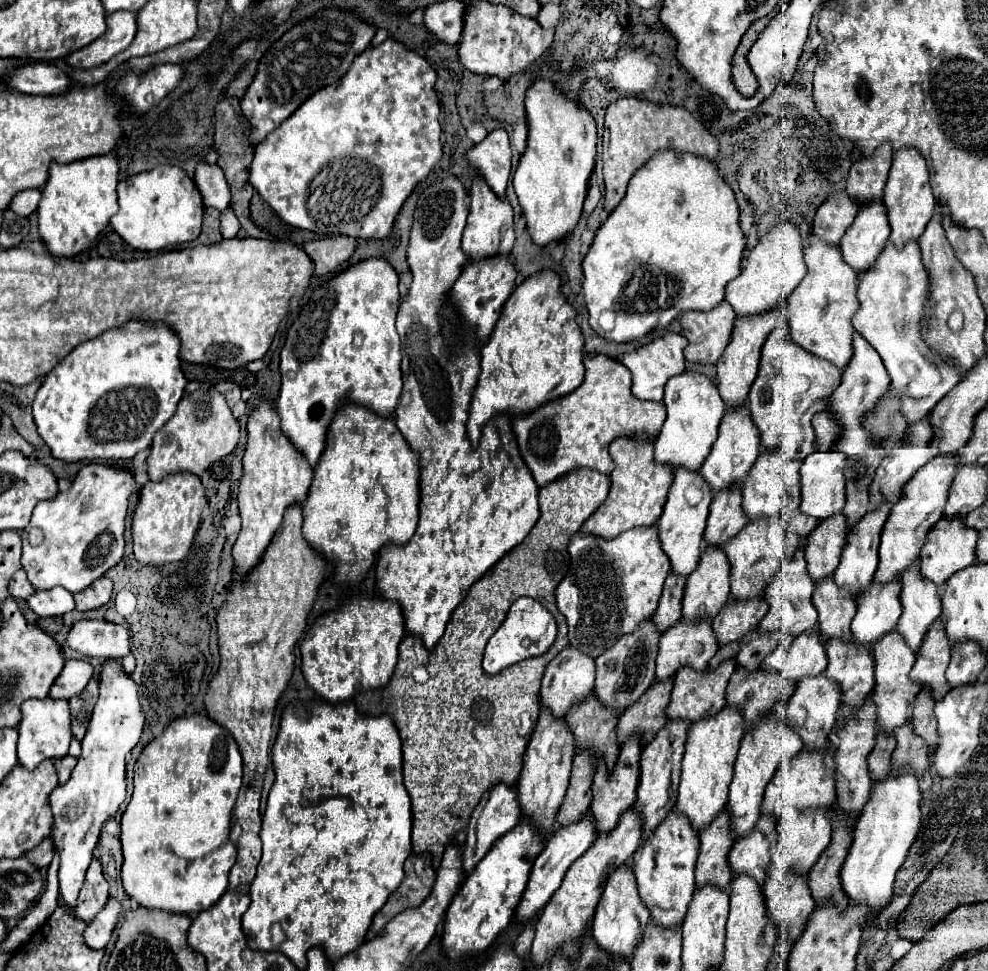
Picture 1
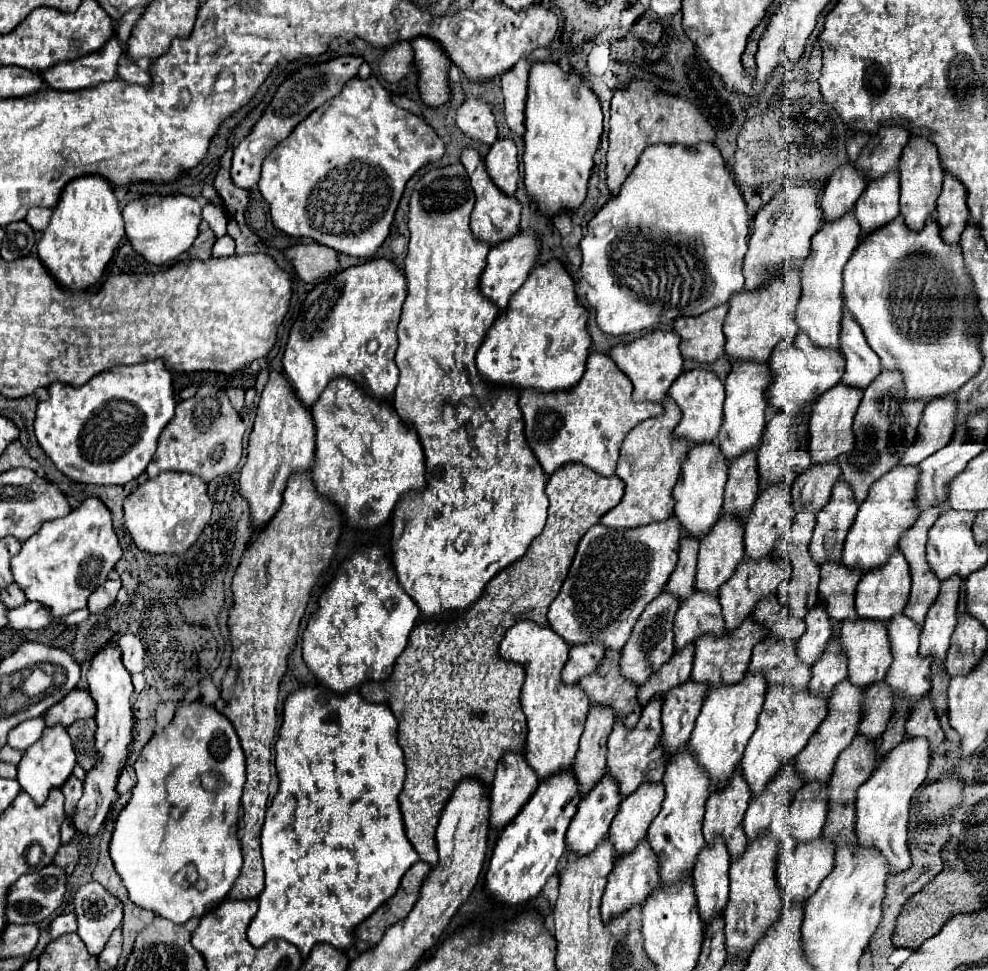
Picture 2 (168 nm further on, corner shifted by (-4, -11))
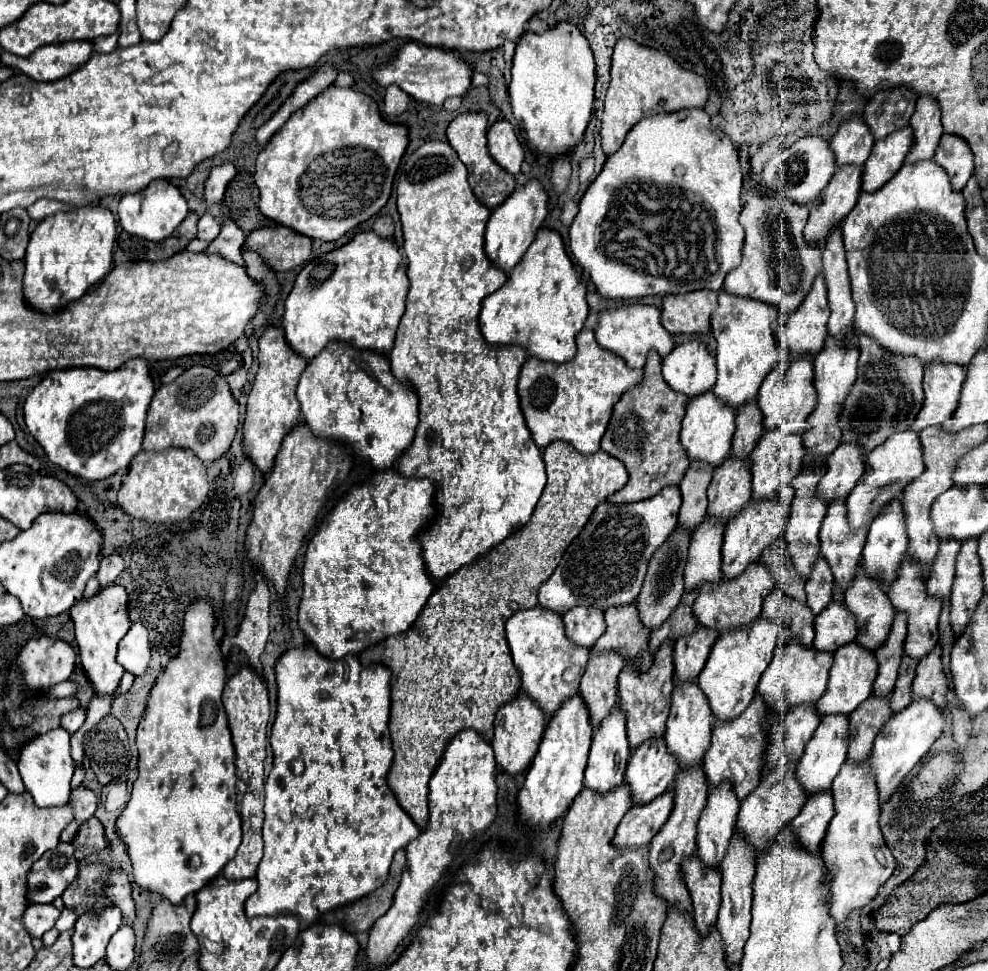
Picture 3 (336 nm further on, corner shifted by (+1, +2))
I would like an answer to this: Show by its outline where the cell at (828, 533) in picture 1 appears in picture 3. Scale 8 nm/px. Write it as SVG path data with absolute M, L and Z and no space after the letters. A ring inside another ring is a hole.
M838 445L838 449L826 459L826 469L818 483L818 495L830 503L834 499L846 499L858 483L864 471L864 459L858 445Z

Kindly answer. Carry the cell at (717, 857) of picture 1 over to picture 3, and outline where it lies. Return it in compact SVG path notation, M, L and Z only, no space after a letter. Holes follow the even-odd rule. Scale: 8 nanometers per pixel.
M756 695L756 699L748 705L748 709L730 723L714 725L712 729L712 745L704 759L704 775L708 789L716 789L722 783L730 783L738 801L748 797L760 785L760 767L762 767L762 751L766 747L766 731L762 731L762 719L766 715L764 701Z

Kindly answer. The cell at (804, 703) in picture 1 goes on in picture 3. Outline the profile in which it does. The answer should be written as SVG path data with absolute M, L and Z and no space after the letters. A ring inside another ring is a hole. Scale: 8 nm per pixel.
M832 601L814 621L814 651L834 653L856 639L856 621L842 603Z

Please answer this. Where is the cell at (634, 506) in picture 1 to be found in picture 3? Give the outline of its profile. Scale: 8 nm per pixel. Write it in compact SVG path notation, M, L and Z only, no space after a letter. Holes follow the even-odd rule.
M650 353L644 367L642 385L630 389L614 405L612 419L602 437L602 449L626 465L628 485L616 491L614 495L610 495L606 503L620 505L620 503L636 503L654 497L664 487L676 487L690 465L678 441L680 423L686 409L686 397L682 393L672 391L666 385L660 373L660 363L662 359L658 357L658 353Z

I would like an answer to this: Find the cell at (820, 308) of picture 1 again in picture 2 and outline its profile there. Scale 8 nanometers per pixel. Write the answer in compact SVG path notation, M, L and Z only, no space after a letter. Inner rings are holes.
M855 212L843 214L833 222L825 222L821 230L811 238L811 250L807 262L801 270L801 300L797 306L797 326L801 332L813 338L819 346L839 346L839 326L841 326L841 308L843 308L843 266L851 258L855 246L859 244L859 222Z

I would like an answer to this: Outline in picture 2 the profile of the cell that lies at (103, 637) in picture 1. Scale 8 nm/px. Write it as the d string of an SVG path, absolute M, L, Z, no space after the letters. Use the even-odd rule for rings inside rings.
M123 634L117 640L117 646L123 652L123 664L125 668L135 674L135 672L143 672L145 664L143 664L143 656L145 656L145 648L143 642L135 636L135 634Z

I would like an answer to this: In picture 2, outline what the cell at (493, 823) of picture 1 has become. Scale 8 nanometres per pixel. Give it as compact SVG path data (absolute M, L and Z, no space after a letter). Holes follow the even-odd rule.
M505 752L491 786L491 828L505 828L537 790L539 778L523 752Z

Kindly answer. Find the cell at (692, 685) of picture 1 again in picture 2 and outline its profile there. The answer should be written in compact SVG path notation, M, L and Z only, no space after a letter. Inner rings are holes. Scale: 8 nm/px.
M745 618L735 630L725 632L723 636L715 636L713 634L703 634L697 642L695 642L695 664L693 664L693 672L691 678L697 682L705 682L707 686L713 684L735 684L739 682L745 672L747 666L751 662L751 652L753 646L763 640L767 636L765 626L759 626L757 622L753 622L753 618Z

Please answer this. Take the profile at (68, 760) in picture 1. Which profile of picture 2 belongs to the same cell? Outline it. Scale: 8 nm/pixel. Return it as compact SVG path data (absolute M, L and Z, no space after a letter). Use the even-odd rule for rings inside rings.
M71 776L65 782L65 786L63 786L61 792L65 794L65 814L67 814L67 818L71 818L75 814L75 804L79 802L79 798L83 794L83 782L79 778Z

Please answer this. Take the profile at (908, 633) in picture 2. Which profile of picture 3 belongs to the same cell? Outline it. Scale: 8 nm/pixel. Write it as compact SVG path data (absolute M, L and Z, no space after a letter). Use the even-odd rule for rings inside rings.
M908 555L902 561L902 569L900 569L894 585L890 585L890 589L888 589L888 597L890 597L890 603L892 603L896 613L908 615L908 635L904 641L904 655L920 661L938 643L938 615L942 609L942 601L936 597L930 597L926 593L926 587L922 583L918 567L914 565L914 561L910 561Z

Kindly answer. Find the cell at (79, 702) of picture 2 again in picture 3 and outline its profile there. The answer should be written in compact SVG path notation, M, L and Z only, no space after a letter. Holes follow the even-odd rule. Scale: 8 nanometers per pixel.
M80 705L80 709L62 715L62 727L66 727L68 733L76 733L82 727L82 723L86 721L86 711L88 711L88 707Z

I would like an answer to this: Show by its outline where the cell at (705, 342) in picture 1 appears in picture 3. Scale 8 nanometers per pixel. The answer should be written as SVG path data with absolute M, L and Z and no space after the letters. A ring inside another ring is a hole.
M704 289L686 295L666 295L662 303L662 325L668 333L710 333L710 317L718 307L718 293Z

